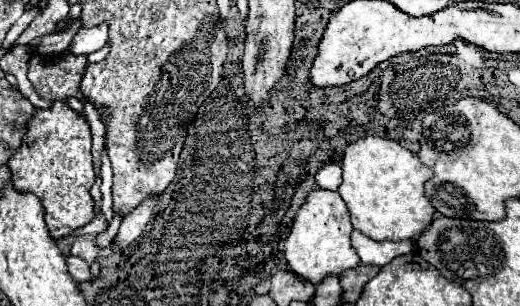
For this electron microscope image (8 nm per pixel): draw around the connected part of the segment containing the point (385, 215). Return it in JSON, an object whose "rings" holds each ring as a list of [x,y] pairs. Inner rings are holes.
{"rings":[[[366,135],[346,147],[340,167],[342,185],[338,195],[350,211],[354,229],[374,241],[402,241],[418,237],[430,225],[434,207],[424,197],[424,183],[432,177],[432,169],[398,141]]]}

